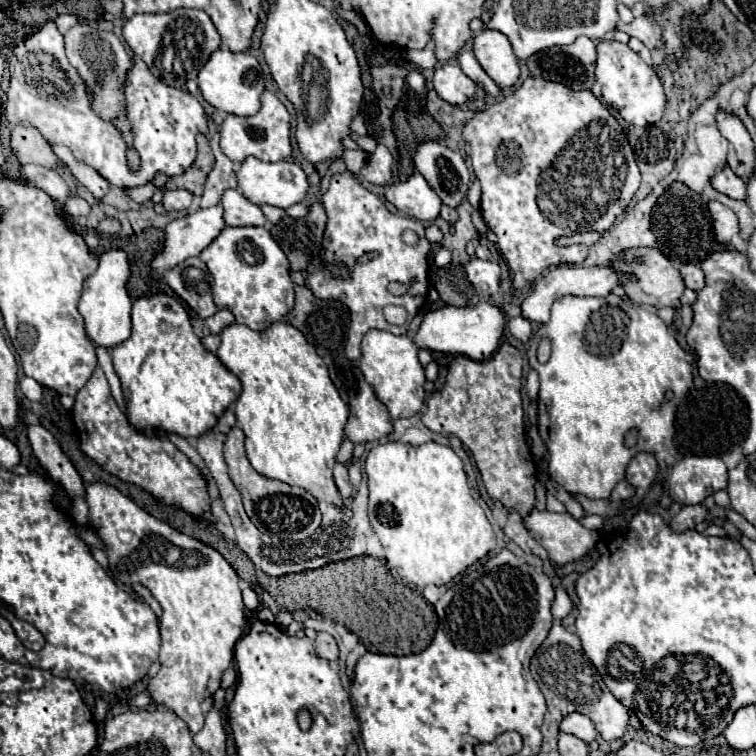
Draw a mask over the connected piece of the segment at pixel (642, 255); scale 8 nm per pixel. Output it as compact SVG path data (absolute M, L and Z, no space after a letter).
M641 247L641 249L633 249L633 251L627 251L625 253L625 263L623 259L619 261L613 261L613 265L621 265L621 269L633 269L637 281L635 283L629 283L629 285L623 285L629 299L633 303L647 303L647 305L653 305L653 307L671 307L679 301L683 289L685 289L685 283L683 283L683 277L679 273L677 267L673 267L673 263L659 251L655 249L649 249L649 247Z

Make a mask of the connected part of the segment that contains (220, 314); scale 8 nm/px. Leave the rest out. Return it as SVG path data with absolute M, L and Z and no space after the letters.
M221 309L221 311L217 311L213 317L209 317L205 323L207 323L209 331L211 331L213 335L217 335L217 333L221 333L227 325L233 325L233 323L235 323L235 317L233 317L233 313L229 313L227 309Z

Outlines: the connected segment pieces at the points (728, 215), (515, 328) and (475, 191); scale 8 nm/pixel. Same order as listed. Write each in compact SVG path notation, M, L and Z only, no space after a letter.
M711 201L709 203L709 211L713 215L713 225L715 225L715 237L721 241L721 243L729 243L733 235L739 233L739 223L737 223L737 215L721 205L719 201Z
M515 317L509 321L509 329L511 329L511 335L521 339L523 343L527 343L527 339L531 337L531 321L529 323L521 323L517 321Z
M476 178L471 183L471 186L469 188L467 199L469 203L472 205L473 208L478 209L480 205L481 200L481 185L479 183L479 180Z

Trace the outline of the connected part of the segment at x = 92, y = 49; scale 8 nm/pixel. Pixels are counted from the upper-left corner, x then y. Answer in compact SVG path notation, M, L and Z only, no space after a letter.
M77 23L65 33L65 49L71 65L81 73L89 93L93 93L93 109L97 109L97 113L107 121L113 121L121 133L125 133L125 141L131 141L129 123L123 117L123 83L131 65L131 57L121 45L121 39L111 31L103 31L87 23Z

